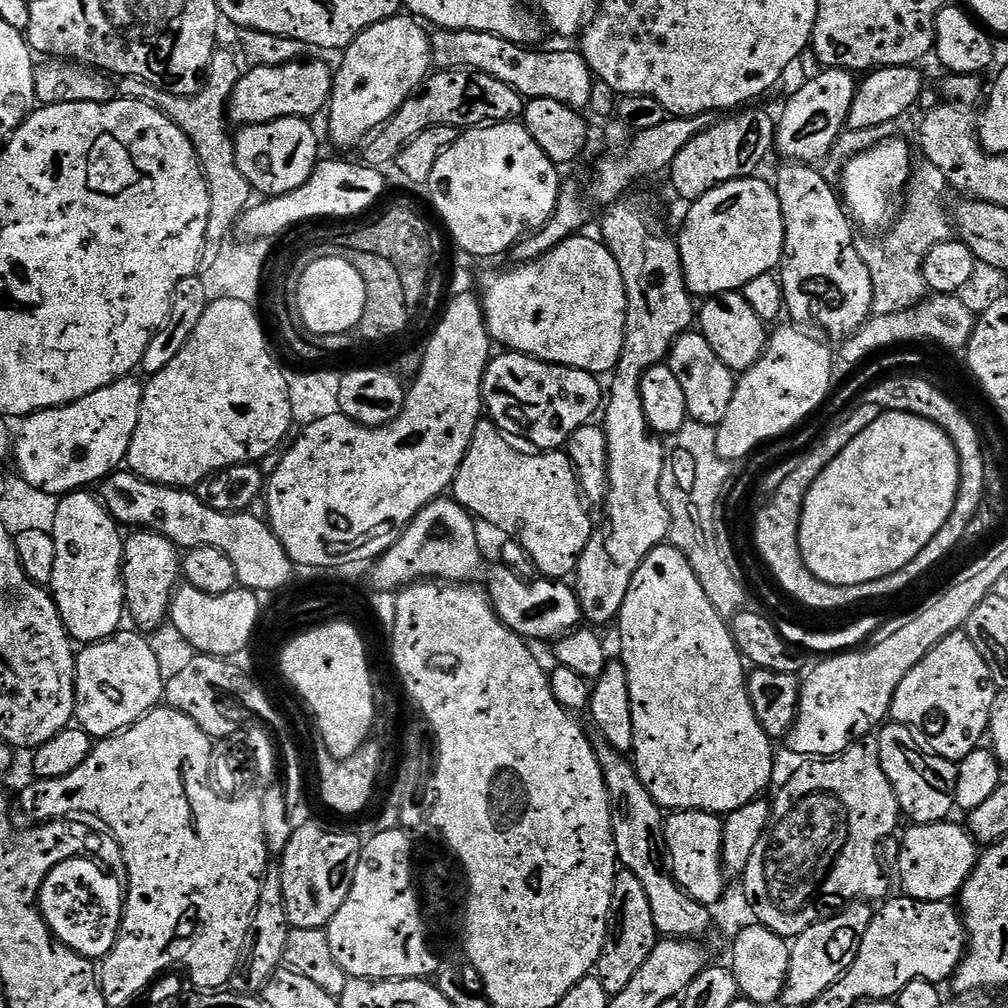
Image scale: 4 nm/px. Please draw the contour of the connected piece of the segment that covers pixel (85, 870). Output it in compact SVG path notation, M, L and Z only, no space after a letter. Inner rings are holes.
M86 856L72 857L52 868L43 880L37 903L48 928L61 944L74 949L80 956L102 960L120 936L126 890L121 879L108 874L97 861L88 859Z

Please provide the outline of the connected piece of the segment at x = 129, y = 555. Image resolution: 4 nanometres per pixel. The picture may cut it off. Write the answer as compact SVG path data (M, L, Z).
M136 530L131 535L124 541L124 602L136 626L152 634L169 619L172 598L182 580L182 552L158 532Z

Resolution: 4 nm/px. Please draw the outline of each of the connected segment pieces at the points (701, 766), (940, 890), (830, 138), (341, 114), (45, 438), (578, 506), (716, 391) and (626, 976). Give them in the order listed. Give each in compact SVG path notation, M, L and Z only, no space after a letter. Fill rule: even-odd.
M665 542L650 550L648 557L638 566L638 574L634 574L634 582L630 582L630 590L620 607L618 625L620 624L620 648L624 651L622 663L626 670L626 678L630 682L630 706L634 718L634 742L632 752L638 778L650 790L650 798L665 810L681 812L715 812L727 814L746 806L751 800L759 800L765 795L768 783L772 780L772 771L776 768L776 756L772 753L773 737L766 734L758 714L754 714L754 706L748 693L748 672L746 661L741 656L729 621L706 598L706 590L702 590L702 582L694 574L690 562L685 556Z
M940 821L938 823L911 825L902 840L898 858L900 890L916 901L942 901L957 897L976 868L980 848L971 833L960 823Z
M824 68L813 80L806 81L778 116L775 143L778 152L780 148L784 158L792 162L823 161L846 128L857 87L857 77L843 68Z
M397 14L370 26L365 32L358 34L354 43L343 49L341 56L344 57L340 60L340 68L338 64L335 69L332 80L332 98L328 101L326 109L328 132L332 135L333 142L340 148L352 148L356 143L359 145L365 137L379 130L399 110L402 102L410 98L413 90L434 68L429 29L419 19L408 14Z
M125 378L72 404L32 413L14 440L19 479L44 492L67 494L111 476L127 461L143 397L144 384L136 378Z
M481 419L479 426L474 430L474 438L458 466L458 474L450 489L451 495L472 513L473 517L481 521L484 519L486 523L501 528L505 532L505 537L519 540L528 554L531 567L537 568L541 577L557 582L563 581L575 573L582 558L582 550L586 550L588 539L594 531L594 523L592 524L591 518L588 517L589 505L580 491L580 482L576 478L576 468L572 465L572 459L567 451L519 452L508 440L511 439L501 432L491 419Z
M698 330L683 332L671 350L670 366L674 374L678 374L678 382L686 394L688 419L719 426L722 418L726 418L726 410L730 410L730 398L734 398L737 377L726 366L726 362L714 354L714 346L710 346L710 342L706 342Z
M617 871L614 878L614 890L610 902L610 918L608 919L608 937L596 963L594 974L606 986L609 997L617 996L626 986L630 986L630 978L638 974L642 962L650 958L654 946L658 943L658 933L654 926L654 914L650 914L650 902L646 899L646 890L642 882L633 872Z

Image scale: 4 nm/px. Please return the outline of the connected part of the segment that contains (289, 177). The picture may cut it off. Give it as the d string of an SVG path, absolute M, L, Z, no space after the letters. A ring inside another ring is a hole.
M291 116L268 124L249 124L235 133L238 170L261 197L290 194L310 178L321 159L320 140L307 119ZM240 132L240 133L239 133ZM261 192L261 193L260 193Z

